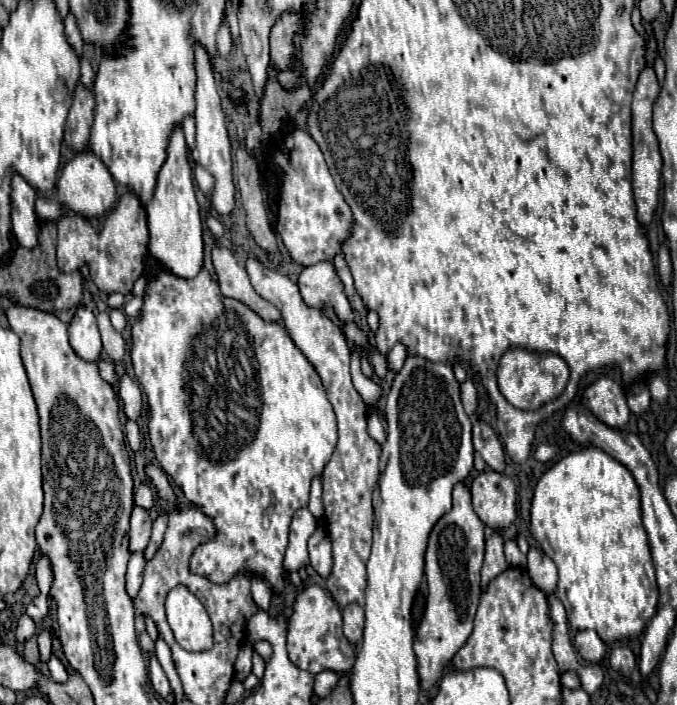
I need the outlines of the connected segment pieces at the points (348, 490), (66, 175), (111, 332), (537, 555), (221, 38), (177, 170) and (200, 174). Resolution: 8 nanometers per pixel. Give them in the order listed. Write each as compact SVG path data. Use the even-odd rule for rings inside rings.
M246 259L244 267L254 291L280 309L284 327L288 329L294 345L314 365L326 389L328 401L334 407L338 419L338 445L322 473L322 485L324 485L322 501L326 509L328 533L332 537L332 547L334 547L332 549L334 567L326 587L340 607L346 607L350 603L364 605L366 561L370 557L370 545L372 545L372 491L378 485L378 477L380 477L380 469L378 469L380 445L374 439L370 439L366 431L368 411L350 379L350 347L342 331L330 319L322 317L320 309L308 307L302 301L296 283L292 283L286 275L264 267L258 259Z
M82 151L74 159L66 163L62 169L62 175L58 179L58 193L52 199L36 199L36 213L42 221L58 221L64 213L72 211L80 217L102 217L106 211L110 211L116 203L116 183L112 175L108 173L106 165L92 153L92 151Z
M100 313L96 319L98 319L98 327L100 327L100 335L102 335L102 345L104 345L106 355L114 363L120 363L122 357L124 357L124 339L122 339L122 335L110 325L108 313Z
M532 547L528 551L528 573L540 591L544 591L546 595L554 593L558 583L558 571L554 561L546 553L542 553L542 549Z
M222 21L220 29L218 29L218 53L220 53L222 57L228 57L230 49L232 49L230 29L228 29L228 23L226 23L226 21Z
M176 125L174 131L170 133L168 157L156 177L154 195L144 205L144 209L148 215L150 255L156 257L164 267L168 267L170 273L192 279L202 269L202 223L200 223L198 201L196 201L194 185L192 185L192 169L190 169L186 153L188 149L186 149L182 127Z
M196 165L194 177L196 177L196 183L198 183L198 187L202 189L202 193L210 193L210 191L212 191L212 187L214 187L214 177L212 177L206 169L202 169L200 165Z

